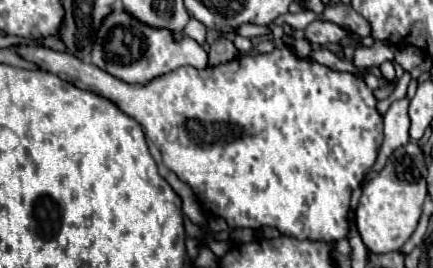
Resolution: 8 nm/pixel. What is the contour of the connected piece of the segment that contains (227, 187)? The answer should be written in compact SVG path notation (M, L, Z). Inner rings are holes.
M18 44L16 46L16 54L20 58L24 58L24 60L34 62L42 70L48 70L48 72L60 76L62 80L68 80L68 82L76 84L78 88L86 88L86 90L90 90L94 94L110 98L122 112L126 112L136 122L140 122L144 126L146 136L158 146L164 166L168 170L172 170L182 182L186 182L194 190L198 200L204 206L208 206L210 214L214 214L218 218L224 218L230 228L252 228L252 230L256 230L260 226L272 226L272 228L278 228L282 234L288 234L292 238L326 242L326 244L332 244L332 242L338 242L338 240L346 238L346 234L348 234L348 220L346 218L348 218L350 194L352 194L352 190L356 190L360 186L362 178L372 170L372 166L376 162L376 156L378 156L378 150L380 150L382 140L384 140L382 114L376 110L374 92L366 86L366 82L362 78L350 74L350 72L338 72L338 70L332 70L328 66L322 66L322 64L318 64L312 58L300 58L300 56L294 54L294 50L290 46L274 48L268 54L238 56L236 60L230 60L228 64L220 64L220 66L212 66L212 68L206 66L202 70L192 68L192 66L184 66L184 68L178 68L176 72L170 72L170 74L164 74L164 76L152 80L146 86L124 84L122 80L116 80L114 76L108 76L108 72L100 72L100 68L96 68L94 64L86 64L86 62L78 60L72 54L56 52L56 50L48 48L48 46L42 46L42 44L30 44L30 46L28 44ZM174 128L178 128L176 138L172 138L172 130Z

